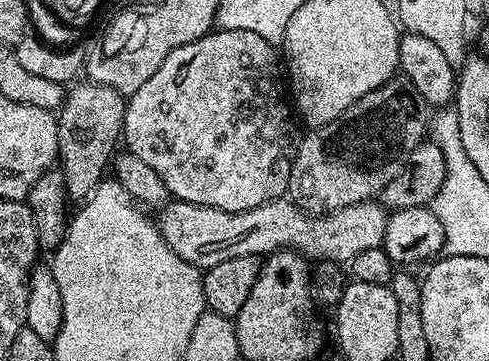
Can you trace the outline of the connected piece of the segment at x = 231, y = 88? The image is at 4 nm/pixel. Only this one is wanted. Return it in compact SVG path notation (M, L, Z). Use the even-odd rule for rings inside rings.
M219 28L203 34L190 44L182 44L182 48L174 48L174 52L170 52L166 56L166 60L162 60L162 68L158 68L158 72L154 72L154 76L150 76L150 80L146 80L146 84L142 84L142 88L138 88L138 92L134 92L127 99L122 135L123 145L128 145L125 146L127 153L138 156L138 160L143 160L145 164L150 164L150 168L154 168L154 172L158 172L158 176L162 176L162 184L166 184L169 195L182 202L202 204L210 208L218 208L222 212L246 212L250 208L258 208L262 204L272 202L275 198L285 197L290 184L292 162L296 158L298 133L296 134L296 126L292 123L293 107L290 105L289 99L288 102L284 99L284 86L280 83L282 66L281 63L280 66L276 63L276 54L278 58L277 47L271 42L262 40L262 36L258 36L258 32L221 30Z

